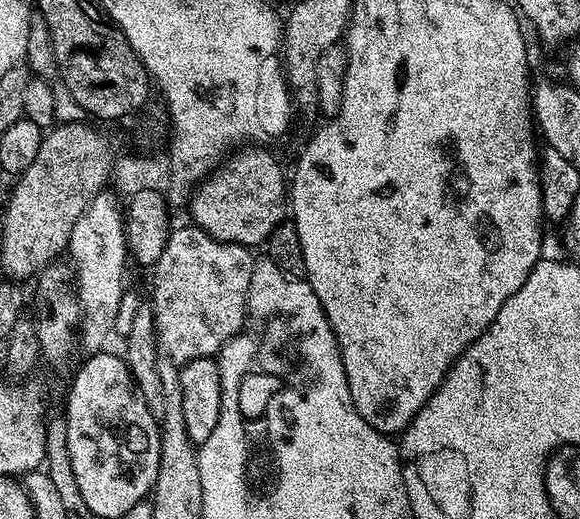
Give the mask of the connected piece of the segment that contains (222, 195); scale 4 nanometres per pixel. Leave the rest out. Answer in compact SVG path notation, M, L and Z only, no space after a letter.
M246 144L214 166L212 173L194 187L188 199L193 225L221 242L255 248L261 247L271 232L287 221L288 174L266 150L269 149L258 144Z

